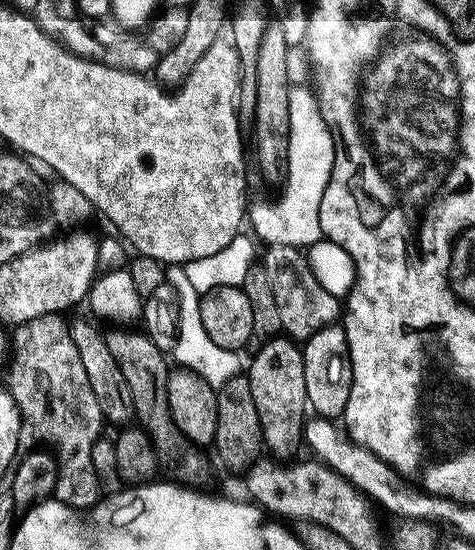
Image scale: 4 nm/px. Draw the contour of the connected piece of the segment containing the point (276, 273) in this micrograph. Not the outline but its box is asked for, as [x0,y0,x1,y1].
[260,244,339,342]

